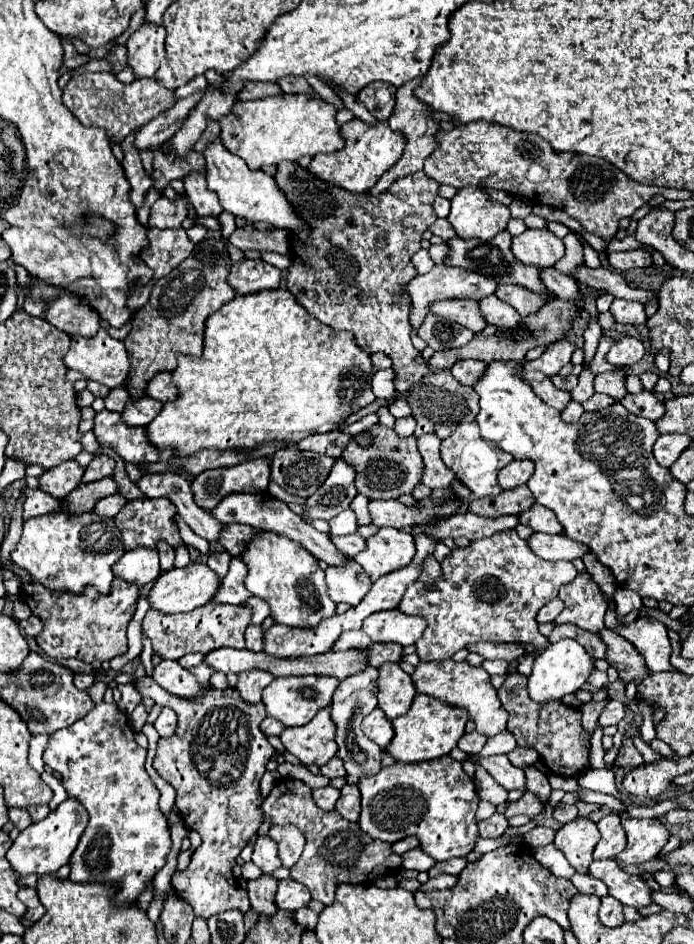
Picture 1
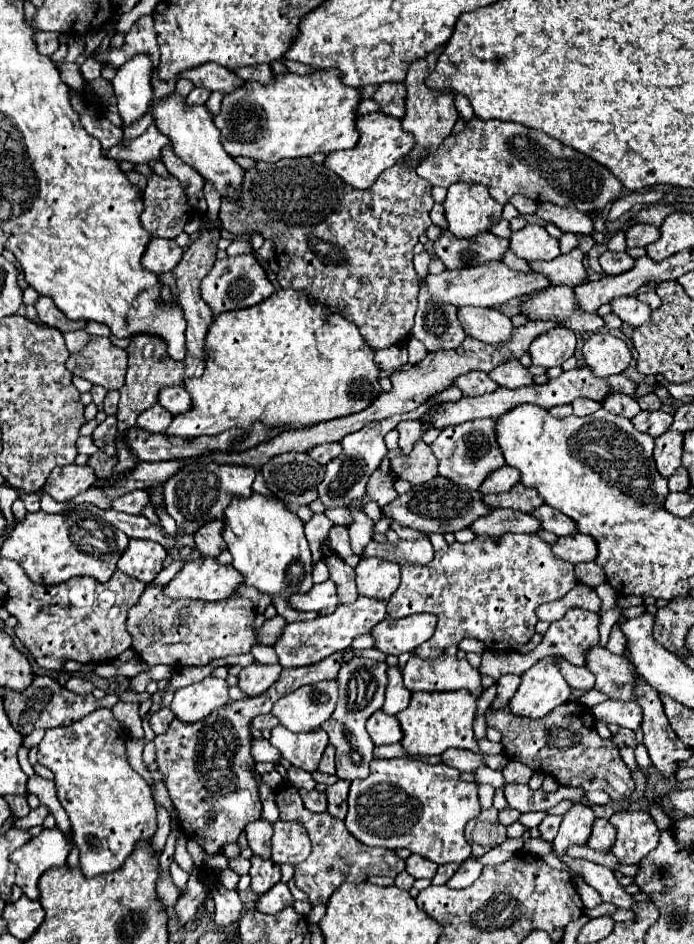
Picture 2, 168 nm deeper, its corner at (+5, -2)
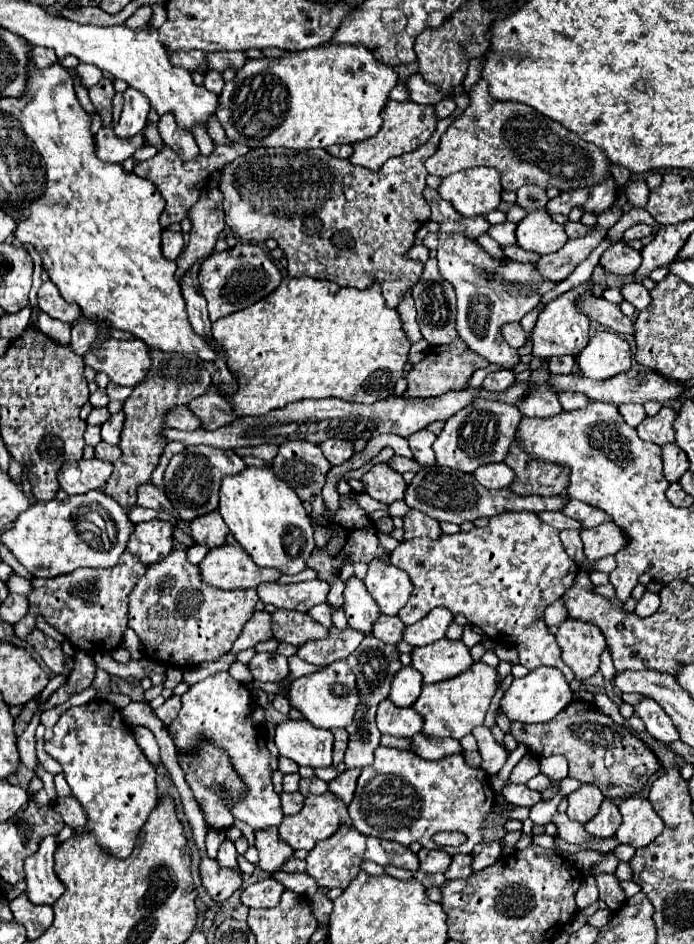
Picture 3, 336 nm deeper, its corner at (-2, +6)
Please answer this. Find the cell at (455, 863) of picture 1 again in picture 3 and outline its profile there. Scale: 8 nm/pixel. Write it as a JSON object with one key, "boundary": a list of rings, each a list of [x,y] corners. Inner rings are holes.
{"boundary":[[[456,854],[452,864],[448,866],[448,872],[444,872],[446,880],[452,880],[452,878],[468,878],[472,874],[472,856],[470,854]]]}

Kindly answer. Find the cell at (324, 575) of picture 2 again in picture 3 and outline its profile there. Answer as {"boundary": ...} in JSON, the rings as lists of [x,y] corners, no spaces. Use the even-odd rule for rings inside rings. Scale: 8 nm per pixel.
{"boundary":[[[334,576],[334,578],[330,580],[330,584],[332,584],[332,590],[330,590],[330,594],[328,594],[328,604],[334,606],[334,608],[343,607],[344,583],[340,580],[340,576]]]}

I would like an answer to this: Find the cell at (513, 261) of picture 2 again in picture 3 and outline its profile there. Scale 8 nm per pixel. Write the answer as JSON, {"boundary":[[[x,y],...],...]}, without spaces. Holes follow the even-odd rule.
{"boundary":[[[504,222],[504,224],[496,224],[490,228],[488,232],[500,246],[514,246],[516,244],[516,224],[512,222]]]}

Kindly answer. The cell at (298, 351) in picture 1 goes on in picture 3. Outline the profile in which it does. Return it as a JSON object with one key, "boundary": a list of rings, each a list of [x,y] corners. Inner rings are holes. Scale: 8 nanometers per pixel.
{"boundary":[[[286,276],[272,296],[252,304],[252,308],[244,308],[244,312],[234,312],[224,320],[216,320],[212,324],[212,334],[216,342],[222,344],[226,364],[238,382],[238,390],[224,396],[232,404],[236,416],[262,416],[304,398],[334,396],[346,402],[364,404],[384,400],[394,394],[396,380],[404,376],[404,364],[410,350],[398,312],[386,308],[378,284],[358,290],[316,278]]]}

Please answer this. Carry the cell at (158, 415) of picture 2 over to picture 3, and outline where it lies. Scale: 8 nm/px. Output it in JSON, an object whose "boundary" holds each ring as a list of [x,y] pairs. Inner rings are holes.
{"boundary":[[[176,406],[166,412],[166,426],[178,430],[196,430],[200,428],[200,420],[186,406]]]}

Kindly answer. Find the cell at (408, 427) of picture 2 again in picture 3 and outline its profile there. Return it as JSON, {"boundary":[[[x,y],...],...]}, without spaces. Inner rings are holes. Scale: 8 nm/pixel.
{"boundary":[[[420,430],[420,432],[414,432],[412,436],[408,436],[410,450],[422,466],[434,466],[434,462],[436,462],[434,450],[432,450],[434,440],[436,440],[436,436],[430,430]]]}

